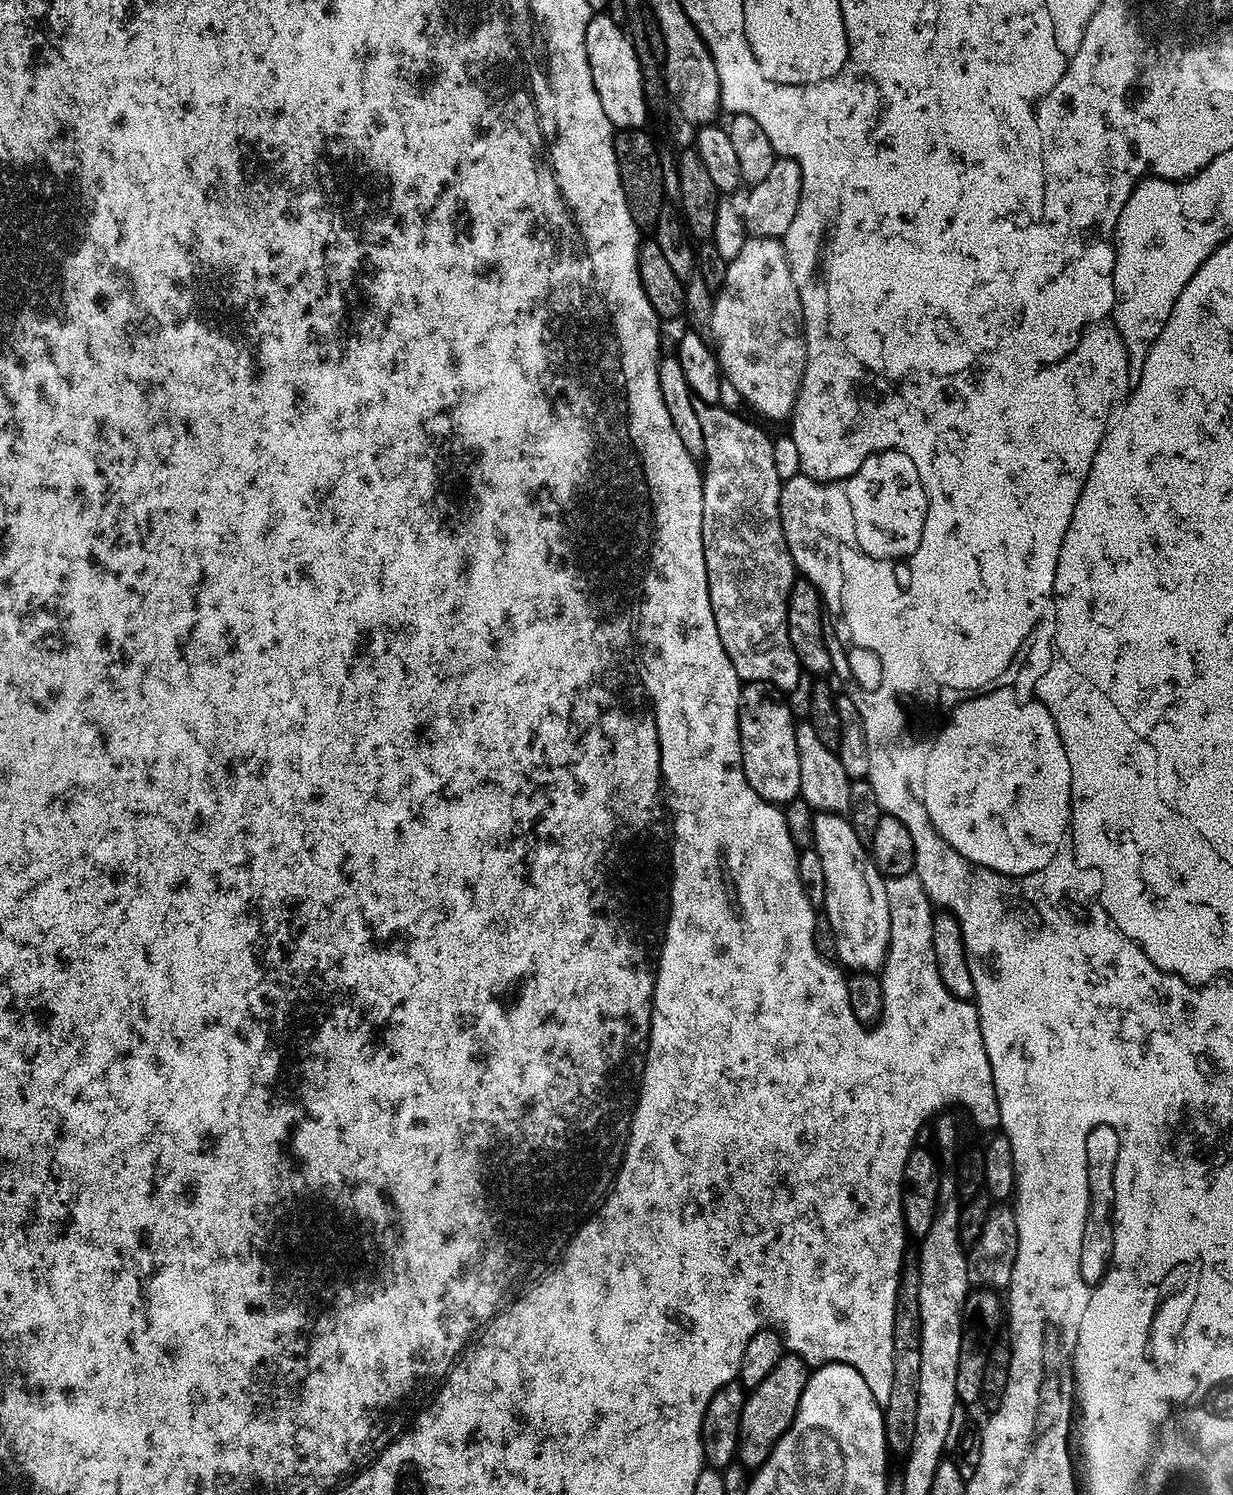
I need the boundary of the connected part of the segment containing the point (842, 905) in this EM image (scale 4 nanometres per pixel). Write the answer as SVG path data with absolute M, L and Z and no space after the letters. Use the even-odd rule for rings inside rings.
M820 814L815 818L816 825L812 828L813 834L816 835L814 849L819 858L822 858L826 874L826 902L823 911L826 915L828 914L828 924L836 935L836 952L841 960L839 963L845 969L852 968L848 970L856 974L879 973L884 967L885 960L888 959L888 946L892 937L892 919L886 880L877 870L865 841L861 840L860 835L852 829L851 819L840 814Z

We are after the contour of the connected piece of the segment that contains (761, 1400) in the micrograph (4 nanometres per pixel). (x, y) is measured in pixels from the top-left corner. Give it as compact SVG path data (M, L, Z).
M784 1358L766 1382L745 1399L744 1413L740 1419L739 1463L744 1463L746 1467L752 1468L751 1470L759 1470L771 1458L777 1442L788 1433L796 1420L796 1412L800 1408L809 1375L809 1369L803 1360Z

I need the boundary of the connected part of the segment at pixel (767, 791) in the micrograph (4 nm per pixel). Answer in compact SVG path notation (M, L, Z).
M757 682L743 689L740 694L740 745L744 755L744 773L748 784L768 804L785 806L791 800L801 799L800 787L802 786L802 768L796 741L796 724L792 720L792 712L780 700L775 700L763 683Z

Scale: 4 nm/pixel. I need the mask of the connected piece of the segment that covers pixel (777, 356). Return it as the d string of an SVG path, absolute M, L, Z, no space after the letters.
M749 239L742 254L727 265L724 285L714 300L711 339L718 349L718 359L723 379L749 404L772 420L787 421L793 415L797 386L804 380L804 366L808 361L808 349L802 331L800 295L788 265L788 253L779 240Z

